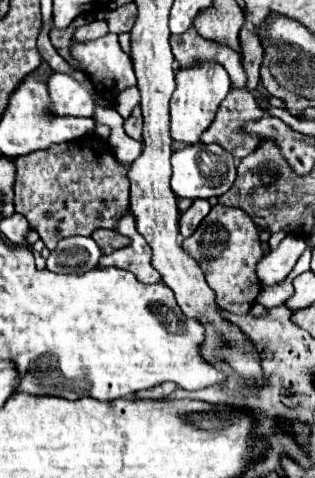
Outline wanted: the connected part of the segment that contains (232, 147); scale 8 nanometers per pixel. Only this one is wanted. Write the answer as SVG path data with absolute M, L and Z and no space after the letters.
M232 89L222 105L218 107L216 119L202 133L202 143L218 143L226 147L234 157L244 159L250 155L260 143L262 137L254 137L242 129L246 121L258 121L262 117L262 109L254 101L252 93Z

